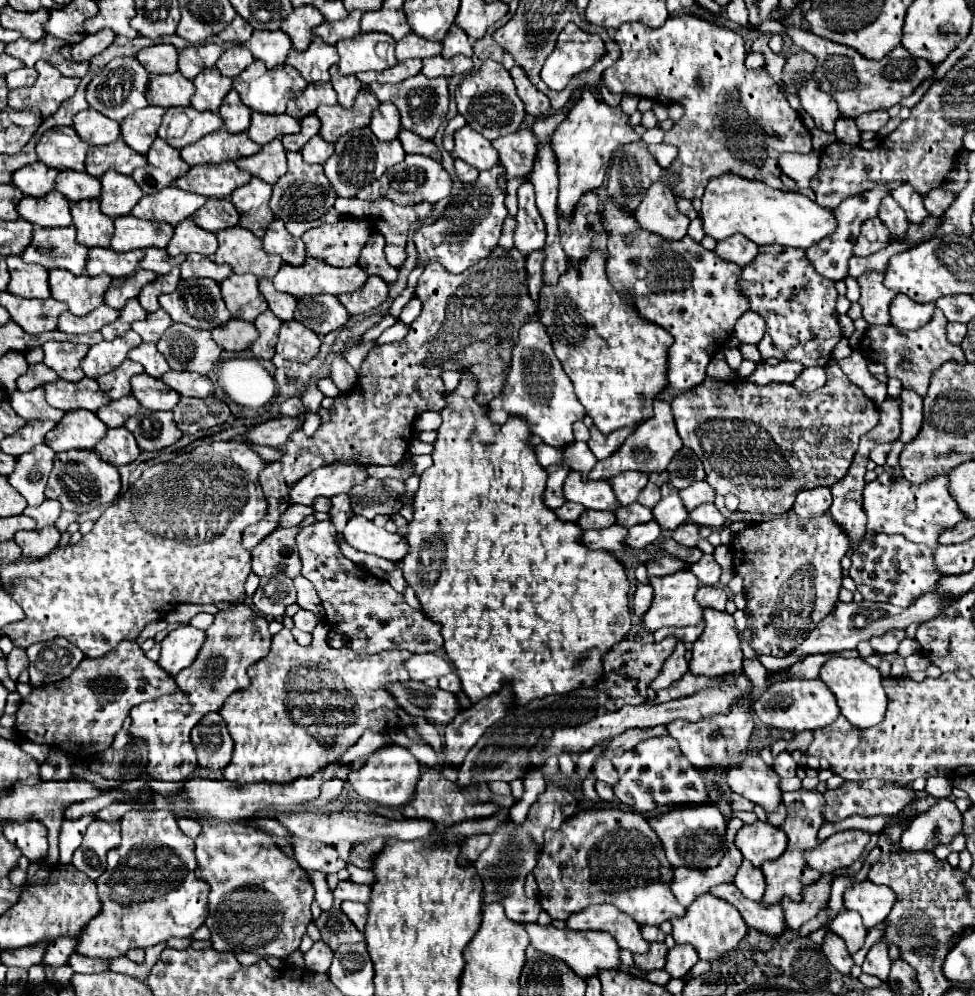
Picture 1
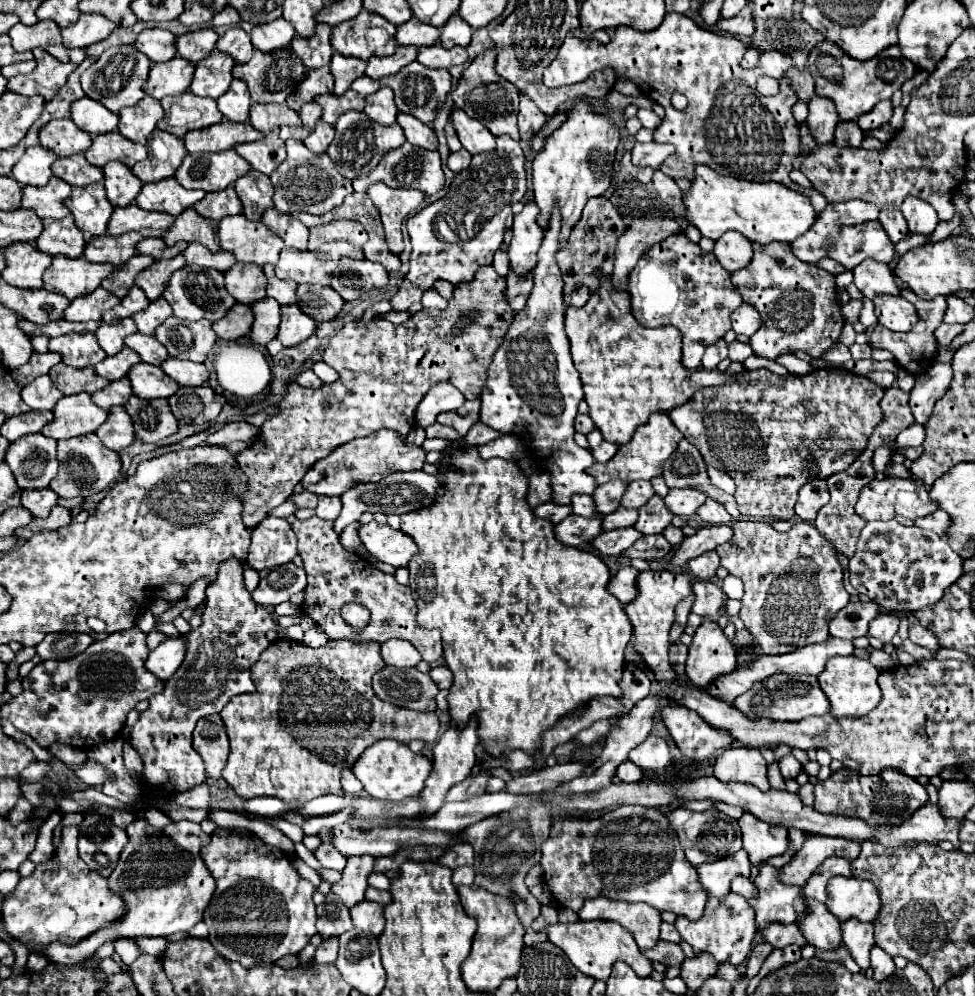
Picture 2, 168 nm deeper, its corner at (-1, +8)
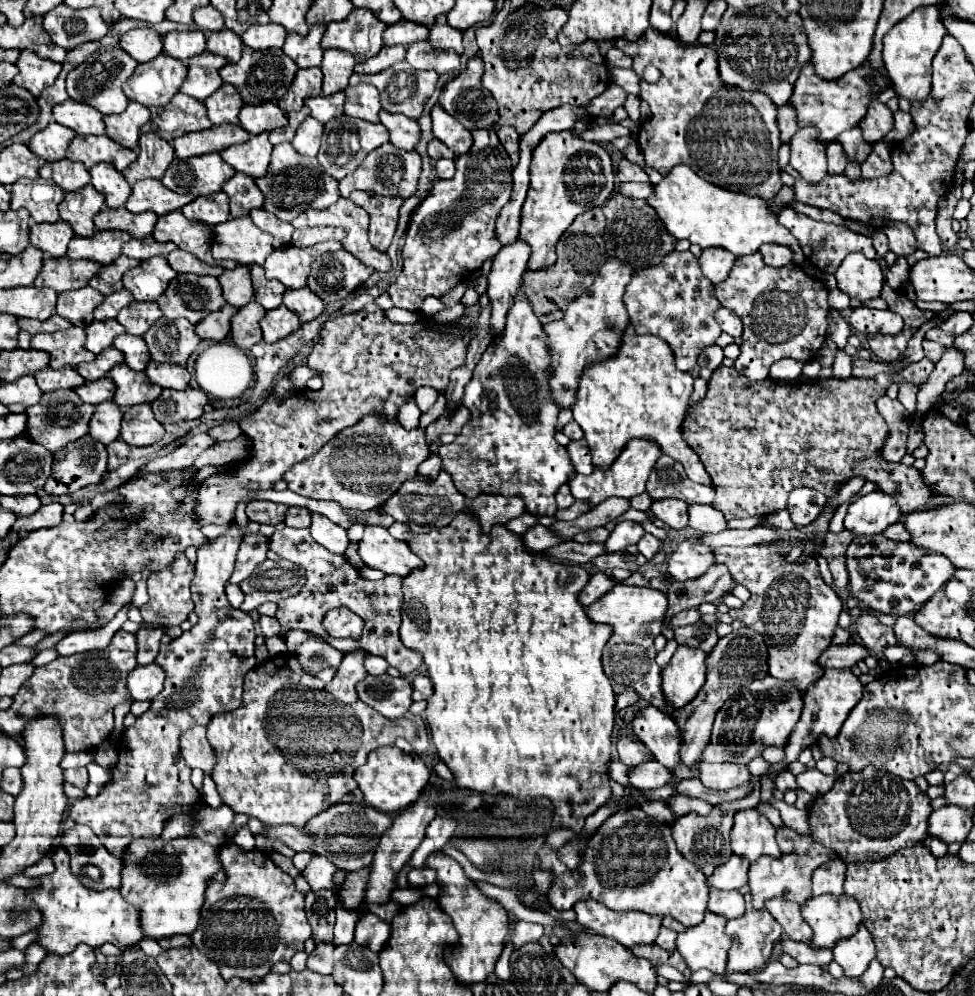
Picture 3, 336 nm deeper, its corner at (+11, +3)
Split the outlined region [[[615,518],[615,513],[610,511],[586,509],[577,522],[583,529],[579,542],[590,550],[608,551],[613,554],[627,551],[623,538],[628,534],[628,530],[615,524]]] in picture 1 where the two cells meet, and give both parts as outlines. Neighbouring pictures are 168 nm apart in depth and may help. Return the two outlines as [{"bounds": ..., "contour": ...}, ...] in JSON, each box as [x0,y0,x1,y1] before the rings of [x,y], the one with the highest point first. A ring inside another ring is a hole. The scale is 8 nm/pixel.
[{"bounds":[577,509,615,530],"contour":[[[586,509],[578,518],[577,525],[583,530],[602,530],[615,524],[615,513]]]},{"bounds":[579,524,628,554],"contour":[[[614,524],[602,530],[582,530],[579,542],[590,550],[621,554],[628,550],[627,546],[623,545],[623,538],[626,534],[628,534],[627,529]]]}]

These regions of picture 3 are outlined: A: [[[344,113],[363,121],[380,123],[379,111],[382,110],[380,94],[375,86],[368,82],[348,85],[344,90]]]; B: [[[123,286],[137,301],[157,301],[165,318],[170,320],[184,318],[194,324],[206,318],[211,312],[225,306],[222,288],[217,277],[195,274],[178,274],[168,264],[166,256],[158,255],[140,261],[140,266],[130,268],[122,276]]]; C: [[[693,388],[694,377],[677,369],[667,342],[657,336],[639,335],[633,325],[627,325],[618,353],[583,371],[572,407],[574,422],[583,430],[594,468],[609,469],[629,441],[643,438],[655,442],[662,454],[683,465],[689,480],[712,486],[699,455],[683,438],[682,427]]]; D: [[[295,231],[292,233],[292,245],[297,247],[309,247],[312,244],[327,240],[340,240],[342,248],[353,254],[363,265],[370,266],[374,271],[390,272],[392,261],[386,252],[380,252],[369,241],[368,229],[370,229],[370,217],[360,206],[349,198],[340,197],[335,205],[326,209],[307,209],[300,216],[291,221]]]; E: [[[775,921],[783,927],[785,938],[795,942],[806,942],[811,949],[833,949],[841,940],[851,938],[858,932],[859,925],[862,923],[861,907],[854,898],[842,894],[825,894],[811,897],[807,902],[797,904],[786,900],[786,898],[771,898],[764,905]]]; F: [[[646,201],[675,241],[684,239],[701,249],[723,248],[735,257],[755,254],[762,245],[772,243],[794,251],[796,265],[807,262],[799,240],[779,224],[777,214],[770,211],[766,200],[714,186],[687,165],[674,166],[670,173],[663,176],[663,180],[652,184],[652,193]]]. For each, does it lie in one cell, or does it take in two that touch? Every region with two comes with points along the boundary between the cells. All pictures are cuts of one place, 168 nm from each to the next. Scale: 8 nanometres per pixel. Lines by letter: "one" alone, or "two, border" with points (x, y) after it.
A: one
B: two, border (178, 274), (170, 281), (157, 300)
C: one
D: two, border (295, 230), (312, 226), (337, 226), (345, 232), (343, 237), (339, 239)
E: two, border (801, 904), (801, 917), (811, 931), (808, 943)
F: one

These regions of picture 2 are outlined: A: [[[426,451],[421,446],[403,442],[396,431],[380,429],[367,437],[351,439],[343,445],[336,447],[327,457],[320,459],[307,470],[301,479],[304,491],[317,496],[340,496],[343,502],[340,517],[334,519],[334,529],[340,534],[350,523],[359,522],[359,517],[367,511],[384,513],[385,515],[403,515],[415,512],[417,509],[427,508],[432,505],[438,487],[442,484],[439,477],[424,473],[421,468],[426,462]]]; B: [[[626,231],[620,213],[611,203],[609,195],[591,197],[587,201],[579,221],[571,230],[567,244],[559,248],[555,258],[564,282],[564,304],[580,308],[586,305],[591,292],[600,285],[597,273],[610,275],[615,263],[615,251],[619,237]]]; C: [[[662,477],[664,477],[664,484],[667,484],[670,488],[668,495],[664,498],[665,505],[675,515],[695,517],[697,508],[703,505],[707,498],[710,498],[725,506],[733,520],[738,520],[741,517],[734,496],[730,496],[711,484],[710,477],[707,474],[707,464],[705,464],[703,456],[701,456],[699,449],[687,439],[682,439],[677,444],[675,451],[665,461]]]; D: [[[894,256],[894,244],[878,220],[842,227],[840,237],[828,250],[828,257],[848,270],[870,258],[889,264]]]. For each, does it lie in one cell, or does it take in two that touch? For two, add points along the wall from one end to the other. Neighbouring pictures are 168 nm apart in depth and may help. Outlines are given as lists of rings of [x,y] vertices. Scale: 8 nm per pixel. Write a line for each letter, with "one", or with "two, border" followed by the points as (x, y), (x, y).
A: two, border (420, 470), (411, 469), (390, 472), (381, 480), (354, 484), (340, 496)
B: one
C: two, border (670, 489), (673, 487), (692, 487), (701, 491), (707, 497)
D: one

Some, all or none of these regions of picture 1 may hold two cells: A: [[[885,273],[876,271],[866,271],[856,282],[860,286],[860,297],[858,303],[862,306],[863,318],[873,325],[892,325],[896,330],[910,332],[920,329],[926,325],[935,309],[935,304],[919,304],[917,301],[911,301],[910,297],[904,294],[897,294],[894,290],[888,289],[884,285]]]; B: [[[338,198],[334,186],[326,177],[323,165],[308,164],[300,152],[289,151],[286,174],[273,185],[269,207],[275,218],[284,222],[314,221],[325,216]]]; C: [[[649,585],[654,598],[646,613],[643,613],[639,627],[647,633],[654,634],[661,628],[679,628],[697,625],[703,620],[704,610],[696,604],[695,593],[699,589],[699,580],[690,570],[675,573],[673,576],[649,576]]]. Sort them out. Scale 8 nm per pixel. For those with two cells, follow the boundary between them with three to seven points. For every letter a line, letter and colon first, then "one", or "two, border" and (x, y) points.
A: two, border (896, 293), (888, 306), (889, 324)
B: one
C: one

